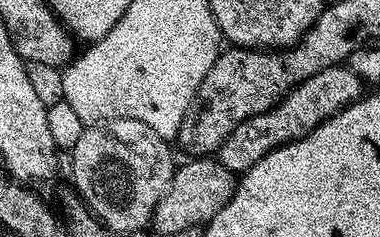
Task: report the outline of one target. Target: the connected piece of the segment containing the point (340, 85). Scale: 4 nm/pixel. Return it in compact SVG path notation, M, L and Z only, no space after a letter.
M344 64L331 66L318 72L318 76L310 76L310 80L296 83L296 87L277 106L250 116L250 120L242 120L242 124L238 124L238 128L234 128L234 132L230 132L230 136L220 146L218 161L233 172L250 169L271 150L296 141L303 134L318 128L327 118L334 116L351 102L355 102L362 94L360 86L362 79Z

